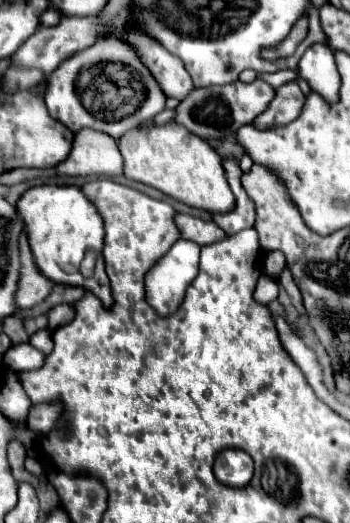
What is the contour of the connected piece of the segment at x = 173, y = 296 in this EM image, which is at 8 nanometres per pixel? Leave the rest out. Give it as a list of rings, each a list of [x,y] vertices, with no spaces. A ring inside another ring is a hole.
[[[178,239],[145,276],[146,301],[156,309],[161,316],[168,316],[180,307],[180,301],[192,283],[192,279],[198,273],[198,257],[200,257],[200,245],[194,241]]]

